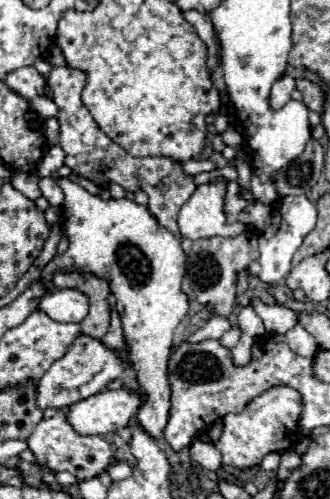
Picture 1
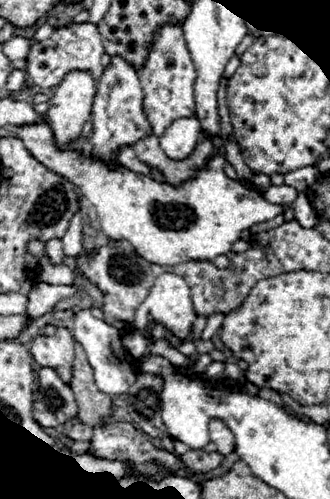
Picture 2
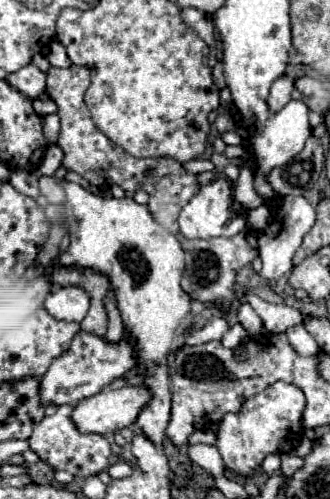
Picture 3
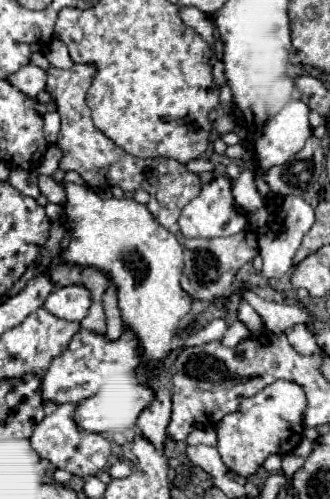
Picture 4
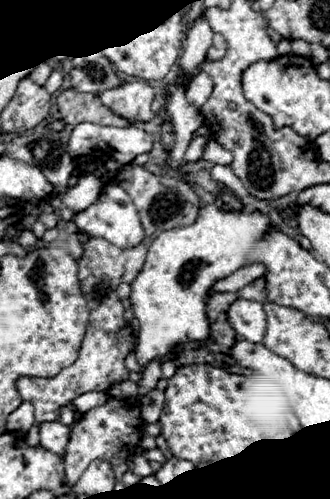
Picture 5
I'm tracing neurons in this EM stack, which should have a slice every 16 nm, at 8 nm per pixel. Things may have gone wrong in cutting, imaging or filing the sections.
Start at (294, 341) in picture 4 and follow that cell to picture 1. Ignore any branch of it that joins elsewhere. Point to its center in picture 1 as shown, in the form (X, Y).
(300, 341)

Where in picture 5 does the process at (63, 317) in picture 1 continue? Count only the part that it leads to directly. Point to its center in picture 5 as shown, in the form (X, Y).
(248, 318)

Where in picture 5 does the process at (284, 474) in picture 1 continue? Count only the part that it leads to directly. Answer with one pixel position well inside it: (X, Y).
(320, 55)

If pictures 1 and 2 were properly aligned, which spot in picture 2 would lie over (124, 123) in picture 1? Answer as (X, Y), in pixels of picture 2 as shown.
(291, 293)

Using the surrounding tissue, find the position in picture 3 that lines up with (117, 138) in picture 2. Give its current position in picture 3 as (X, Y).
(105, 355)

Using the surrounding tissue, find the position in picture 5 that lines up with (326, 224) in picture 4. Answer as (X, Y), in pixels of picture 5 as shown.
(83, 108)

